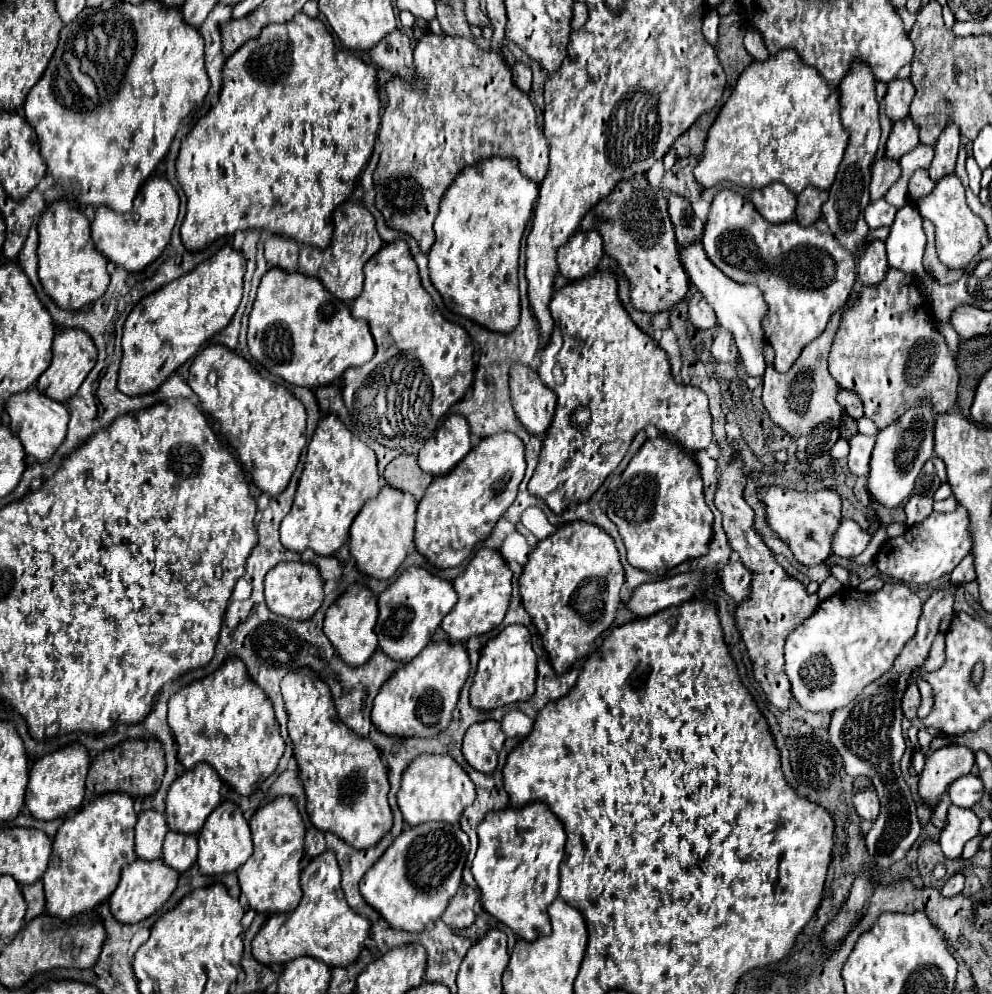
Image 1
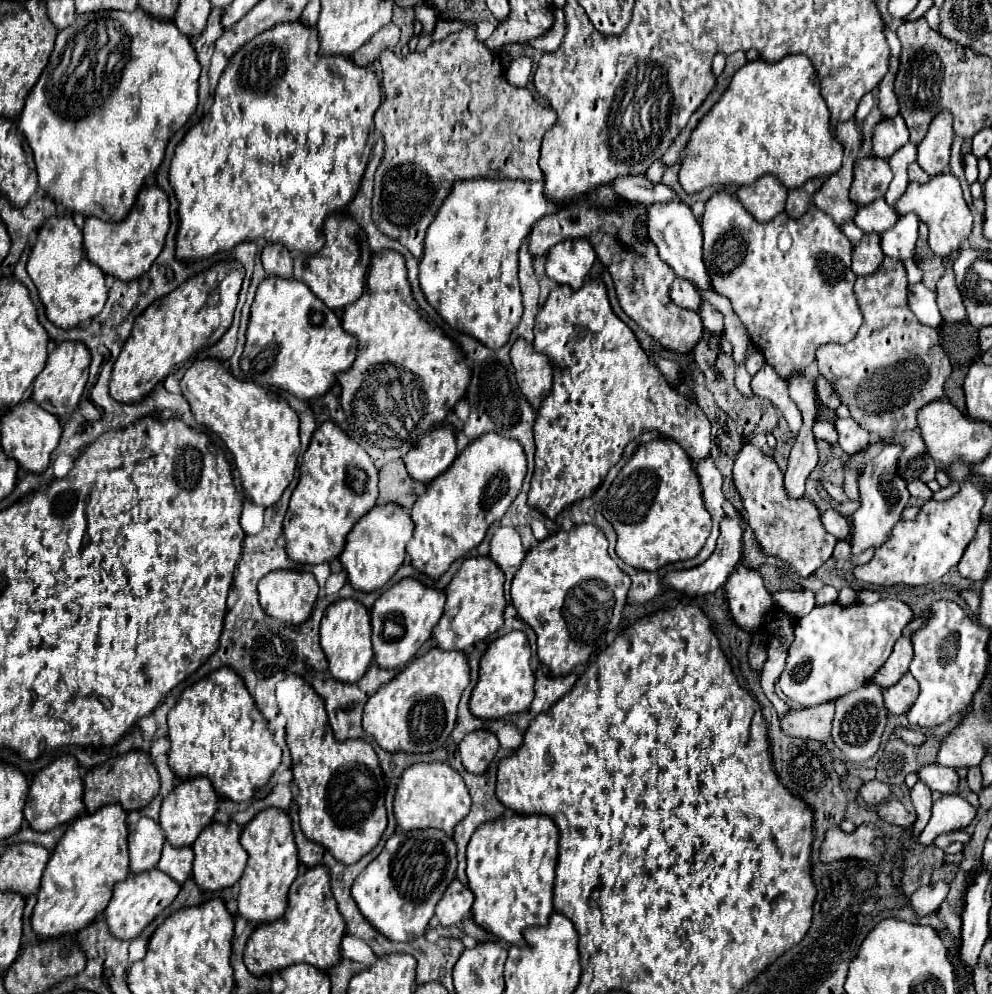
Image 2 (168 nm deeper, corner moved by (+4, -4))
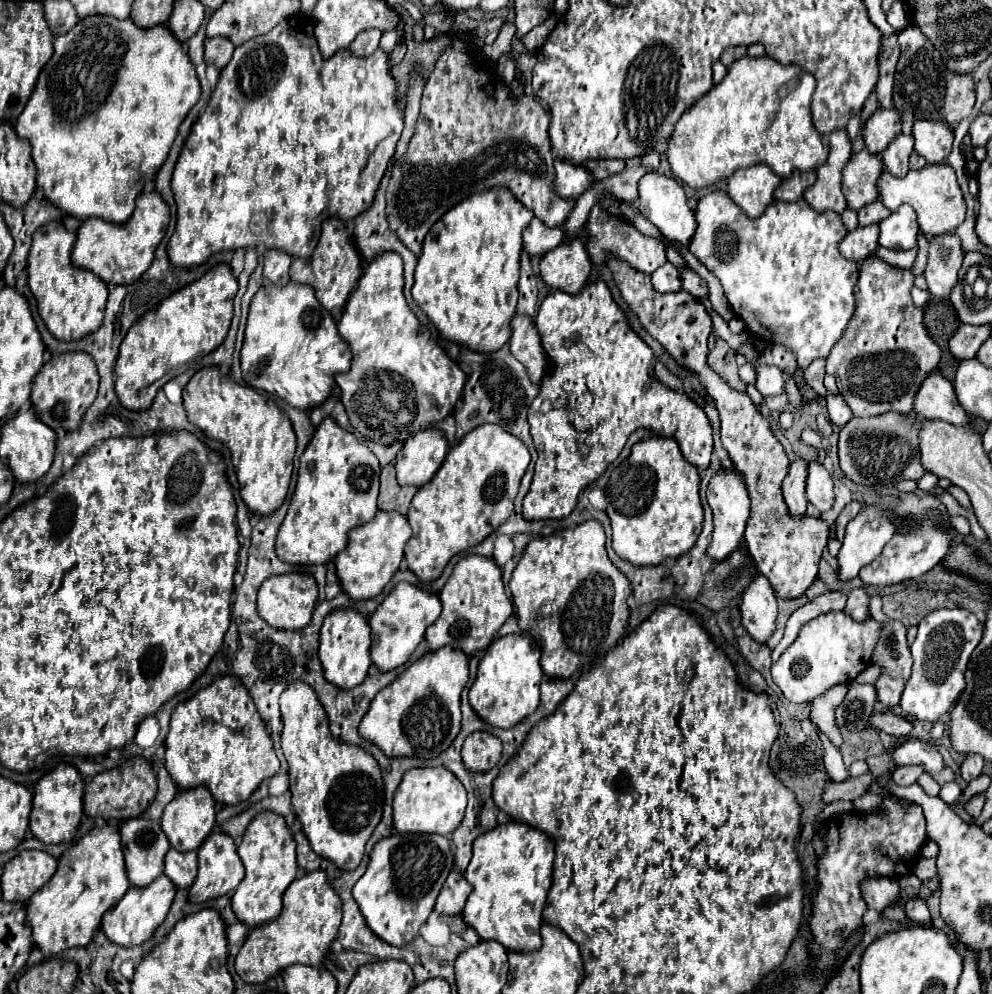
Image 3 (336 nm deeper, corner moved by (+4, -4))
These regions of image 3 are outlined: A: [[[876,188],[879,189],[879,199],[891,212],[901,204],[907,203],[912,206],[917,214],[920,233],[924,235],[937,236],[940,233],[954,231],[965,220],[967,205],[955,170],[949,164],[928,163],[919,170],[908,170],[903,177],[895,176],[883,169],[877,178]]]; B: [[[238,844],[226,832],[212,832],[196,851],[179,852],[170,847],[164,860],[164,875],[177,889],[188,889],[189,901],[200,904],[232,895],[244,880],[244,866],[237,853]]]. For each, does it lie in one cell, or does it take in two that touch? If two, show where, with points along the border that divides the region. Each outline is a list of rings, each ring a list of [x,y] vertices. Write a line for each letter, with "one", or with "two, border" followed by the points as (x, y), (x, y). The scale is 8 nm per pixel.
A: one
B: two, border (196, 851), (197, 873), (187, 888)

